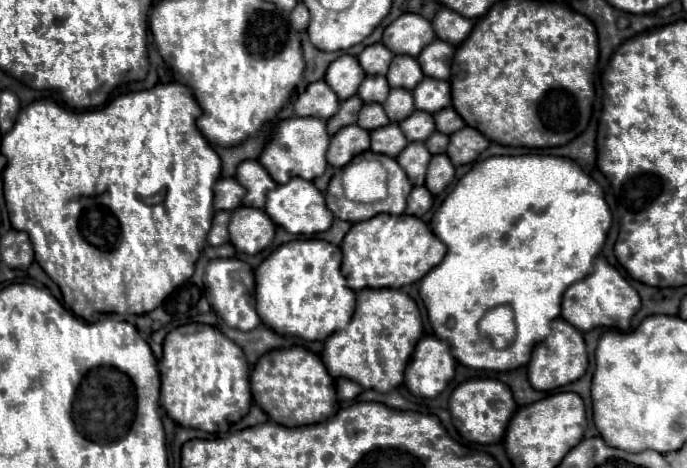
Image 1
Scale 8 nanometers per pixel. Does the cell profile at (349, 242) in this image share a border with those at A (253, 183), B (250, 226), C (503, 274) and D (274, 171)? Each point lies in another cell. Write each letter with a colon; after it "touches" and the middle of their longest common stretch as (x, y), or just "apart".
A: apart
B: apart
C: touches (444, 254)
D: apart

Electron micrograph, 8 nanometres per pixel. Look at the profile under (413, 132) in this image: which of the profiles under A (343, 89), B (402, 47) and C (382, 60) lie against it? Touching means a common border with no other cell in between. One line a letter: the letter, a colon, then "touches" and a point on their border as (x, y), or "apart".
A: apart
B: apart
C: apart

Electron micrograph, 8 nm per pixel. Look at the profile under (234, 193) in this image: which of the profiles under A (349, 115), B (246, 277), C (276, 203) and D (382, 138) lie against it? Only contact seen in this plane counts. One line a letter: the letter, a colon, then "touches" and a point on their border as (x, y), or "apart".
A: apart
B: apart
C: apart
D: apart

